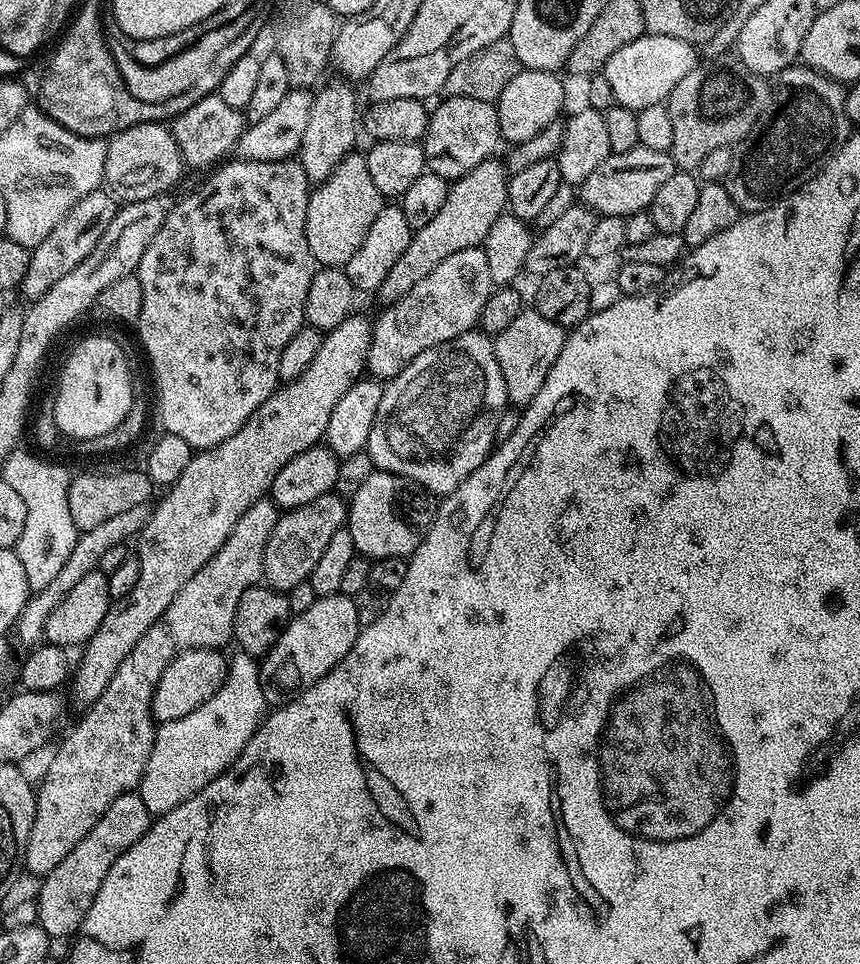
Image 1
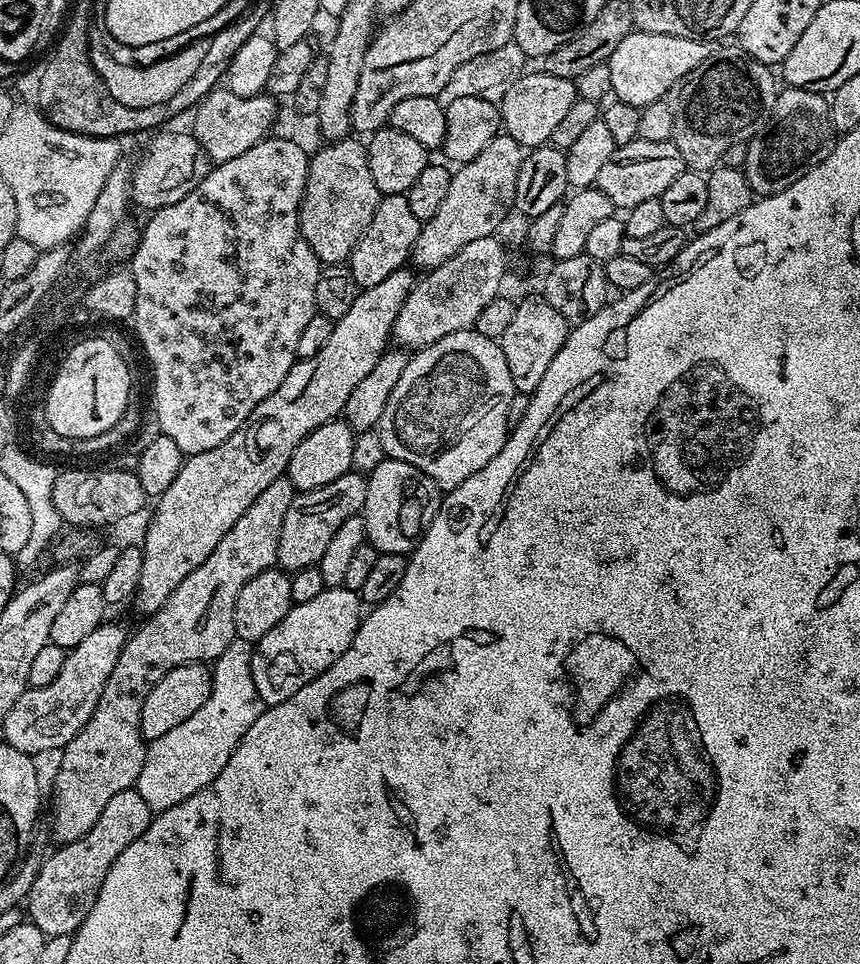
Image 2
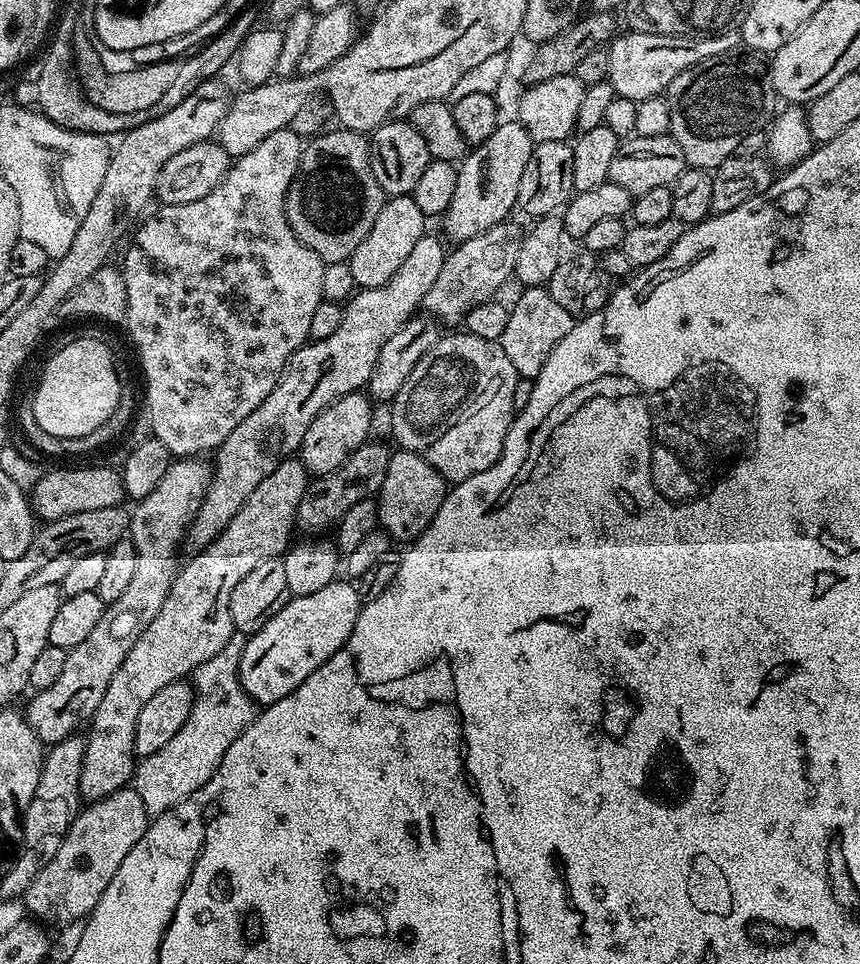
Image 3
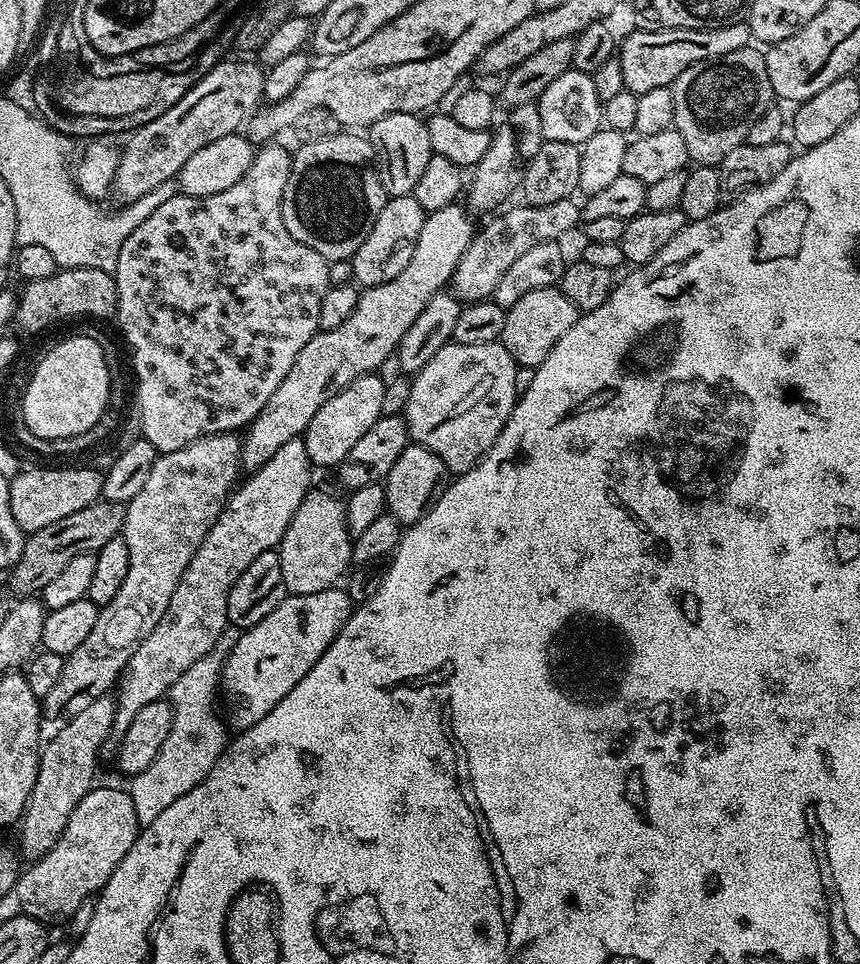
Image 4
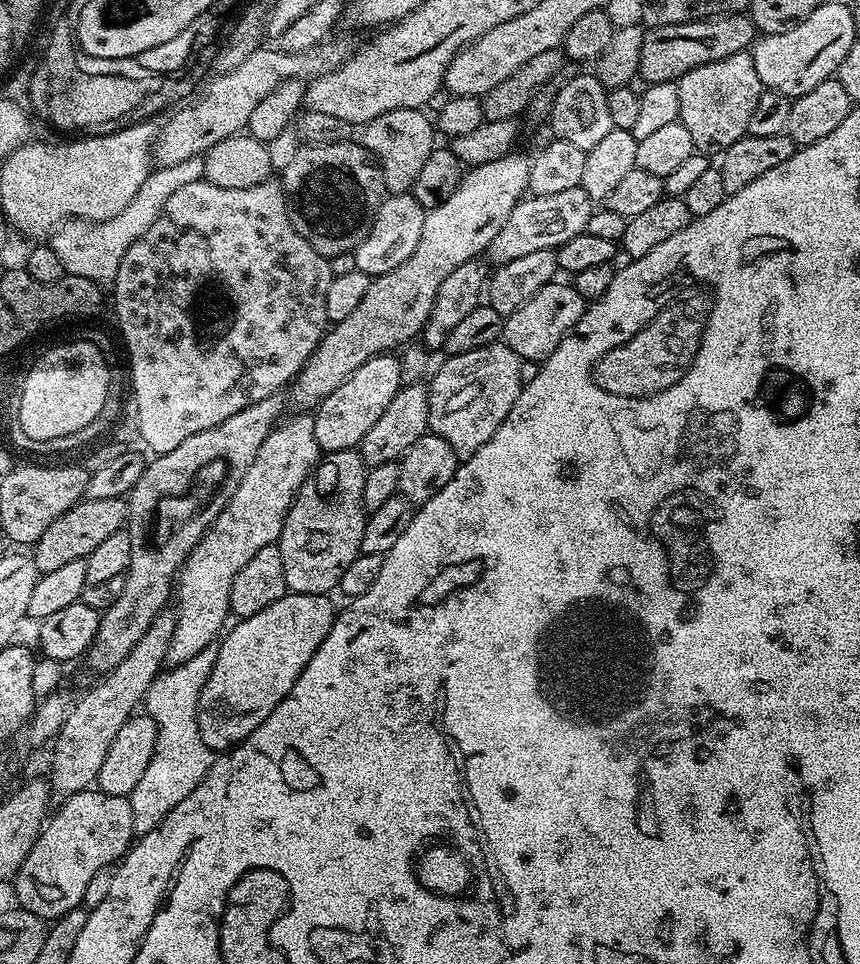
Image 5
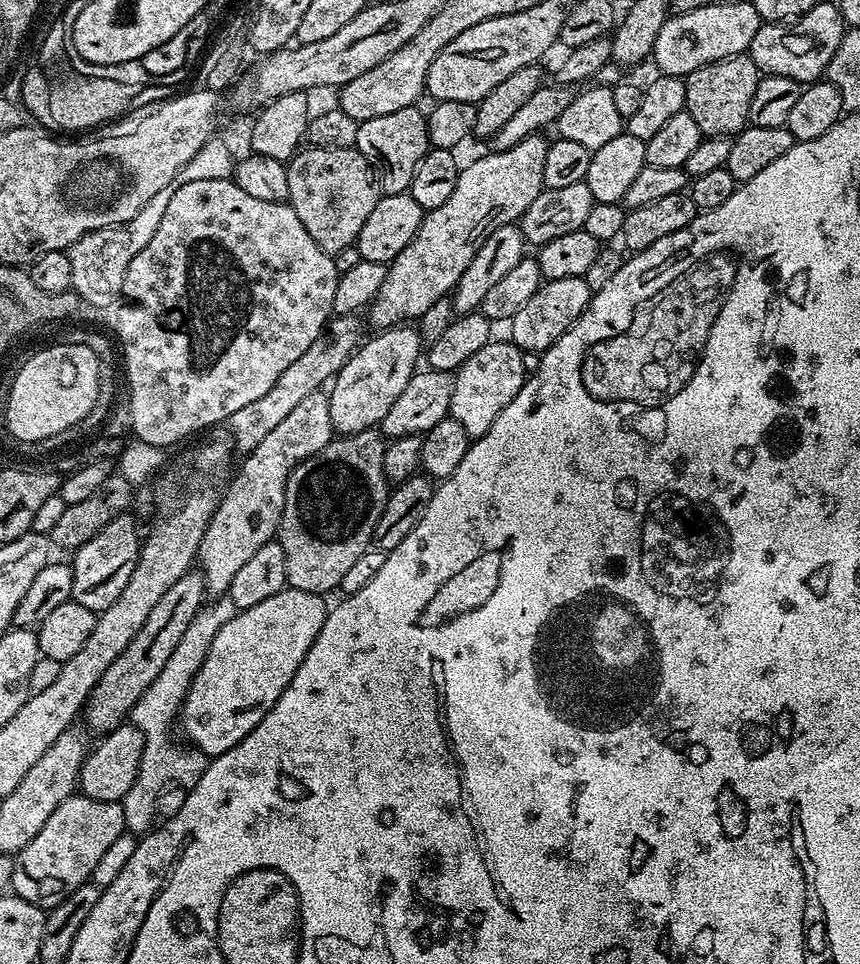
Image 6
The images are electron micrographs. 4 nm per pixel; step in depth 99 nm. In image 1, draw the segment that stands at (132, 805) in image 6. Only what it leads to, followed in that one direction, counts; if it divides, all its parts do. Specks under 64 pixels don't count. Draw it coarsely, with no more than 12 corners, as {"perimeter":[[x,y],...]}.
{"perimeter":[[257,657],[157,727],[138,789],[165,816],[227,772],[266,715]]}

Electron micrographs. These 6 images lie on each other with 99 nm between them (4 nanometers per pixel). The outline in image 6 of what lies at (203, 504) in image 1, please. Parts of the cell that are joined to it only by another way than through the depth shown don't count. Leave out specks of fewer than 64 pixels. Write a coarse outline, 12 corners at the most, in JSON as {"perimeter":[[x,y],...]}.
{"perimeter":[[549,141],[461,167],[388,265],[373,329],[419,321],[545,189]]}

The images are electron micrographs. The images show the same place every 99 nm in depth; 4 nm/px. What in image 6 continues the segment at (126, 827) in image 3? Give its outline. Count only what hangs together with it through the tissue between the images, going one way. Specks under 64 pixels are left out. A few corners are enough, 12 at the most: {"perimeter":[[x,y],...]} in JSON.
{"perimeter":[[67,796],[15,853],[11,891],[50,910],[89,883],[120,802]]}

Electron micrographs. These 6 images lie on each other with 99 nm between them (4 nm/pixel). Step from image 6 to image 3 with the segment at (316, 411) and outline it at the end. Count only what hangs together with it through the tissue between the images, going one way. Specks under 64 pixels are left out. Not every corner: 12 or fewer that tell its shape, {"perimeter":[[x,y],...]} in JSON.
{"perimeter":[[283,460],[177,571],[110,678],[80,795],[129,787],[142,706],[234,631],[230,594],[283,557],[310,473]]}

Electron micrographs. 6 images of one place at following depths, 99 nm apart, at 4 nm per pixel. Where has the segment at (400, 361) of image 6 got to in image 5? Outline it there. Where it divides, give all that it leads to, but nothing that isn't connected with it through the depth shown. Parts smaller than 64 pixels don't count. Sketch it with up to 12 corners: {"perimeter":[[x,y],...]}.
{"perimeter":[[395,355],[362,362],[314,409],[321,453],[355,449],[402,387]]}

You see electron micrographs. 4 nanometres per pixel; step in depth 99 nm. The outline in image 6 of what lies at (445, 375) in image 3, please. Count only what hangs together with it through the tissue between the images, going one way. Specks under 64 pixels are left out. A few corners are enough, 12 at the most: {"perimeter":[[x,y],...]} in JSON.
{"perimeter":[[493,339],[454,373],[451,419],[470,438],[522,390],[522,352]]}

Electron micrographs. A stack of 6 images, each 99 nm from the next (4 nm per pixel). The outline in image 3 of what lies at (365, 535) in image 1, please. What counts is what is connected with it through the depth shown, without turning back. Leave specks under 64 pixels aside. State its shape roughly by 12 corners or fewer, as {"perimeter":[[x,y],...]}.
{"perimeter":[[396,450],[375,497],[379,527],[415,542],[446,482],[418,454]]}

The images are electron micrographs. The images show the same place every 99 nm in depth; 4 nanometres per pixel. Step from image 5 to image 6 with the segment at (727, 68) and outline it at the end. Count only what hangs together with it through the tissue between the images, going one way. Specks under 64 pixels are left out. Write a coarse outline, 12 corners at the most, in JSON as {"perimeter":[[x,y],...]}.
{"perimeter":[[749,56],[686,77],[684,107],[705,138],[749,127],[761,75]]}

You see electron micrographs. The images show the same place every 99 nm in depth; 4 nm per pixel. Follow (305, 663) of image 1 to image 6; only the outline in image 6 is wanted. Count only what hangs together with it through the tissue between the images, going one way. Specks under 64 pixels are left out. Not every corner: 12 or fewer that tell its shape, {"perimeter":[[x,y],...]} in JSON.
{"perimeter":[[286,586],[214,634],[178,724],[210,758],[290,686],[326,622]]}

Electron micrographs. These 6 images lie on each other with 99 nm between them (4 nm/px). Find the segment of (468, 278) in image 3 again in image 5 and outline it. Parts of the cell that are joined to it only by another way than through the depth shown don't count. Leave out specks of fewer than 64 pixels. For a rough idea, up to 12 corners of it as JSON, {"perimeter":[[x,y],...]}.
{"perimeter":[[579,187],[529,195],[486,253],[493,265],[555,250],[588,230]]}

